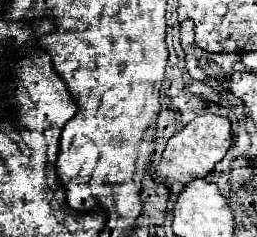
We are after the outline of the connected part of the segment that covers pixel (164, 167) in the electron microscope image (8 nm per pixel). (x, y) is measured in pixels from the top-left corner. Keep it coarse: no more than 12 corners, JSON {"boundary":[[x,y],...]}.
{"boundary":[[203,113],[169,139],[163,185],[207,177],[233,143],[227,117]]}

